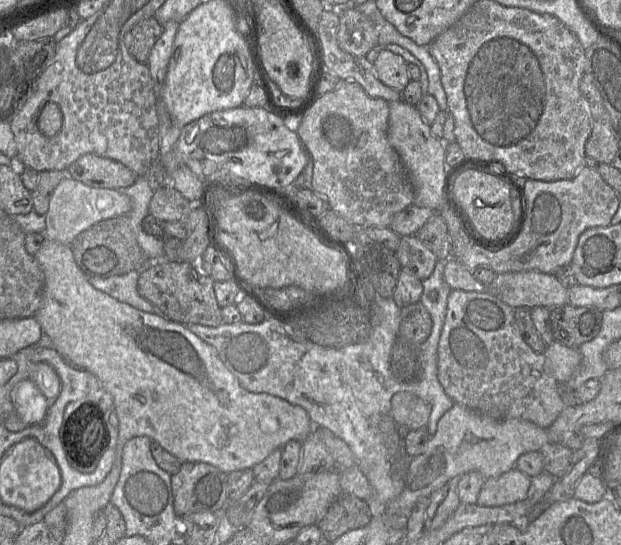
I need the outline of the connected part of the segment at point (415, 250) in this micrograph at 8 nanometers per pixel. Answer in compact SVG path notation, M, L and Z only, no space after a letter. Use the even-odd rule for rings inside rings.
M416 235L400 236L395 254L401 270L410 270L420 280L428 278L438 262L436 255Z

